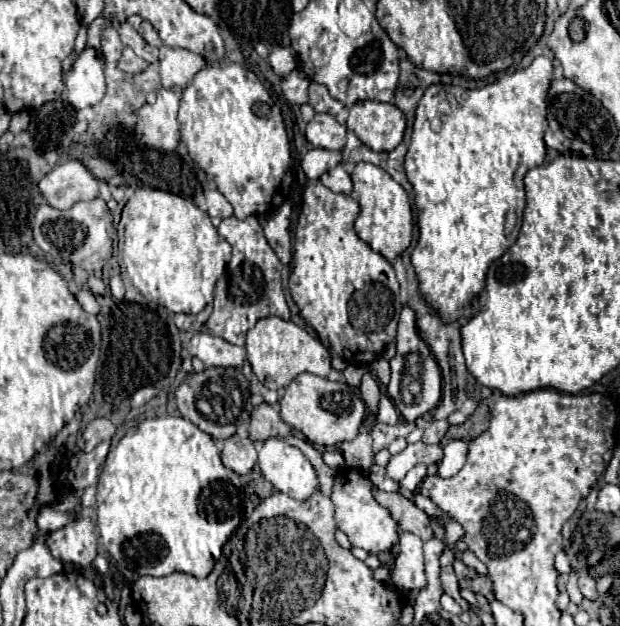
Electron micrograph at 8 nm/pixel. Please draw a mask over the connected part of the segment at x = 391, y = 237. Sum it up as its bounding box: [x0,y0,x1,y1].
[352,163,412,263]

